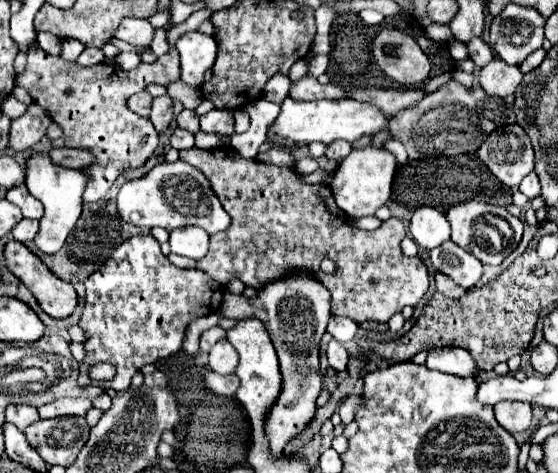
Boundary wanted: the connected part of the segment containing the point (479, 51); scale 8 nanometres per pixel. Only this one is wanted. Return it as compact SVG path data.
M474 37L468 43L468 53L470 53L470 59L476 63L476 67L484 67L494 59L492 47L488 43L484 43L480 37Z

